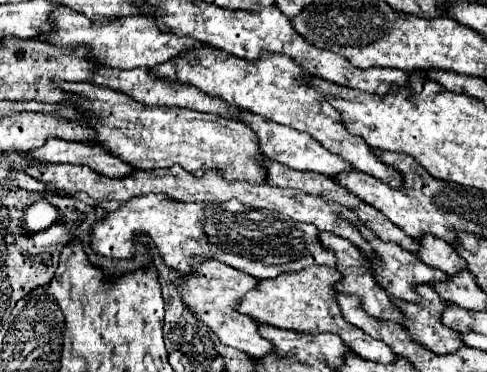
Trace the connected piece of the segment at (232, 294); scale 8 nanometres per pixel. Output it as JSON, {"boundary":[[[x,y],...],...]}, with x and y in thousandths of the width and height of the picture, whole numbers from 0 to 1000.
{"boundary":[[[419,699],[411,710],[402,710],[402,720],[394,720],[390,737],[370,742],[361,780],[370,785],[370,801],[378,812],[378,823],[390,828],[390,839],[427,882],[435,882],[435,892],[452,909],[456,925],[476,930],[485,941],[505,946],[509,957],[546,957],[550,946],[559,946],[559,925],[550,925],[550,914],[542,914],[530,892],[530,866],[517,860],[513,849],[489,844],[485,839],[485,817],[489,806],[517,780],[530,763],[526,747],[489,731],[480,720],[468,720],[464,710],[452,710],[444,699]]]}

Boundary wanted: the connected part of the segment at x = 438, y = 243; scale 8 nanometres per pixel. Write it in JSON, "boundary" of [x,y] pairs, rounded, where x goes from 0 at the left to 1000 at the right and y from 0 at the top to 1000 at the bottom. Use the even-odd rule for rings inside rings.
{"boundary":[[[883,629],[883,634],[867,634],[858,656],[862,656],[862,672],[854,677],[854,694],[875,704],[879,715],[916,731],[920,742],[932,742],[945,726],[957,726],[953,699],[928,672],[920,651]]]}

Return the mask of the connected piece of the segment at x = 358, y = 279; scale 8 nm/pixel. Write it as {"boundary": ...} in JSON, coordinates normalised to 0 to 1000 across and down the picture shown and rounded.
{"boundary":[[[657,624],[657,656],[665,656],[665,667],[682,667],[682,677],[690,677],[690,720],[702,737],[702,747],[690,758],[686,780],[710,785],[710,790],[735,790],[743,801],[747,828],[772,855],[801,860],[801,866],[813,866],[813,871],[830,866],[830,844],[797,806],[793,780],[780,774],[780,763],[772,763],[764,731],[756,726],[756,699],[743,688],[743,677],[719,645],[706,645],[706,640],[678,629],[678,624]]]}

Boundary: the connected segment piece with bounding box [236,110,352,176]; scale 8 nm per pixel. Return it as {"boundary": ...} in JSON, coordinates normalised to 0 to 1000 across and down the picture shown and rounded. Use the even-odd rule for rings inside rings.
{"boundary":[[[501,296],[485,323],[505,333],[509,344],[517,344],[517,355],[530,371],[538,414],[546,425],[554,425],[554,430],[587,441],[587,446],[595,446],[604,457],[637,457],[637,462],[657,462],[657,468],[674,468],[674,473],[690,473],[690,468],[698,468],[706,457],[723,457],[723,446],[715,446],[702,425],[690,425],[686,414],[678,414],[665,398],[657,398],[657,387],[649,387],[649,376],[641,376],[624,355],[612,355],[604,344],[591,344],[591,339],[563,333],[554,323],[542,323],[538,312],[526,312],[526,306],[513,306],[513,301],[501,301]]]}

